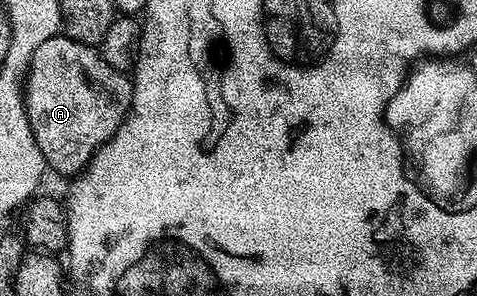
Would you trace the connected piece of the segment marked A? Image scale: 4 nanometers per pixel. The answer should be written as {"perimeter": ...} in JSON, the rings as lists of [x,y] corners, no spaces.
{"perimeter":[[[64,36],[46,40],[35,50],[29,72],[24,82],[26,114],[30,120],[35,144],[45,157],[45,165],[50,171],[62,174],[66,180],[81,173],[99,147],[123,124],[129,115],[129,105],[133,99],[133,83],[124,70],[116,70],[107,64],[105,55],[96,46],[79,44]]]}

